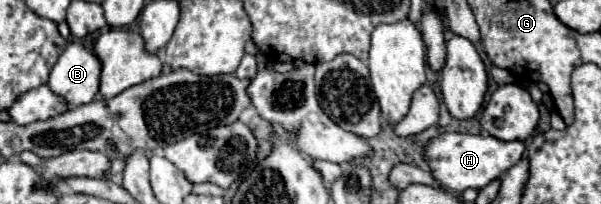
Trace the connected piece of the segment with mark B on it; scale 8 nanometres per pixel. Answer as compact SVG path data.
M71 40L49 76L49 88L67 98L71 106L89 104L99 92L101 62L91 44Z

